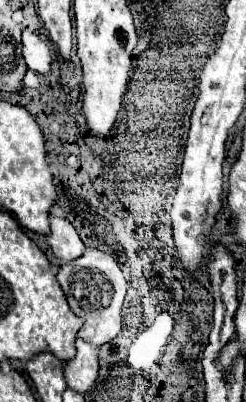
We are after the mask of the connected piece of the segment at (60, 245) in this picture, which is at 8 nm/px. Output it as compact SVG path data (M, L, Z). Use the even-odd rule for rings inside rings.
M50 215L50 233L46 235L46 241L48 241L52 253L64 263L80 257L86 247L80 241L76 229L70 225L70 221L56 217L56 215Z

